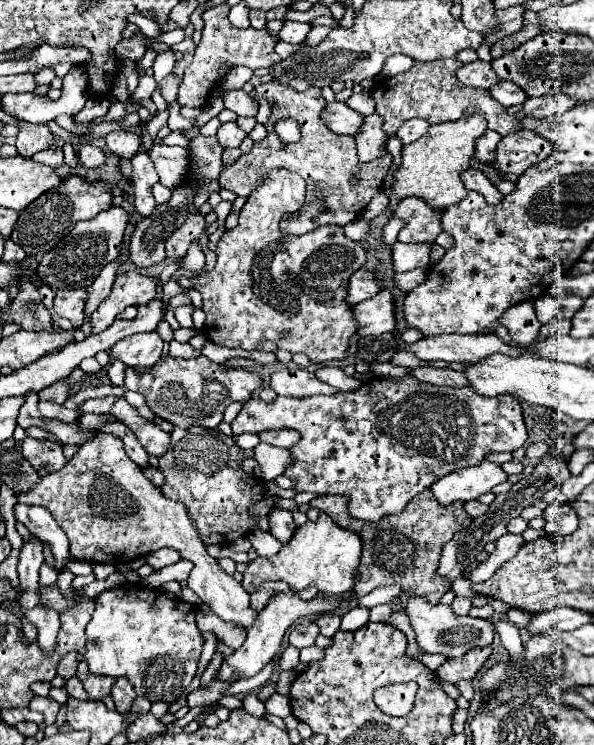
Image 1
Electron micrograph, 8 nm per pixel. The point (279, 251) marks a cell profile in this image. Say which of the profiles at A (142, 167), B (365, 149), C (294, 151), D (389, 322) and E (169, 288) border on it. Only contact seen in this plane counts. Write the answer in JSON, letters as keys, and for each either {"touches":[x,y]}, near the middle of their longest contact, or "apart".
{"A":"apart","B":"apart","C":{"touches":[287,170]},"D":{"touches":[355,320]},"E":{"touches":[181,284]}}

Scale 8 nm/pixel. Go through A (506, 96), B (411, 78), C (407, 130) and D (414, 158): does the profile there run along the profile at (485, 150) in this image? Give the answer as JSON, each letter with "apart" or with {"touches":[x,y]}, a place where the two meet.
{"A":"apart","B":{"touches":[494,130]},"C":"apart","D":{"touches":[476,140]}}

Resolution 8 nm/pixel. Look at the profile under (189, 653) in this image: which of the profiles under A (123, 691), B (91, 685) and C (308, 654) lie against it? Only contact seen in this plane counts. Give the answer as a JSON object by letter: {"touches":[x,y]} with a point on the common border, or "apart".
{"A":{"touches":[129,682]},"B":{"touches":[93,673]},"C":"apart"}

